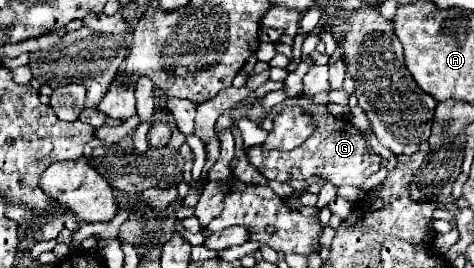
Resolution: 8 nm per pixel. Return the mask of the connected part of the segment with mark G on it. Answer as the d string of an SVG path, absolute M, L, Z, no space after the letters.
M302 94L298 98L286 98L284 104L278 104L272 108L272 112L260 122L260 128L272 128L272 114L278 114L282 108L286 106L302 106L308 108L316 122L318 128L314 130L314 134L296 150L292 152L282 152L282 150L264 150L262 146L252 146L248 150L248 162L268 180L278 180L278 182L288 182L290 178L296 180L308 180L314 174L324 176L328 182L332 182L334 186L342 186L342 184L350 184L350 186L360 186L368 176L372 176L374 172L380 170L380 162L382 158L372 150L372 146L368 144L366 136L348 120L340 120L336 116L330 114L330 110L326 106L314 106L314 98L308 94Z

